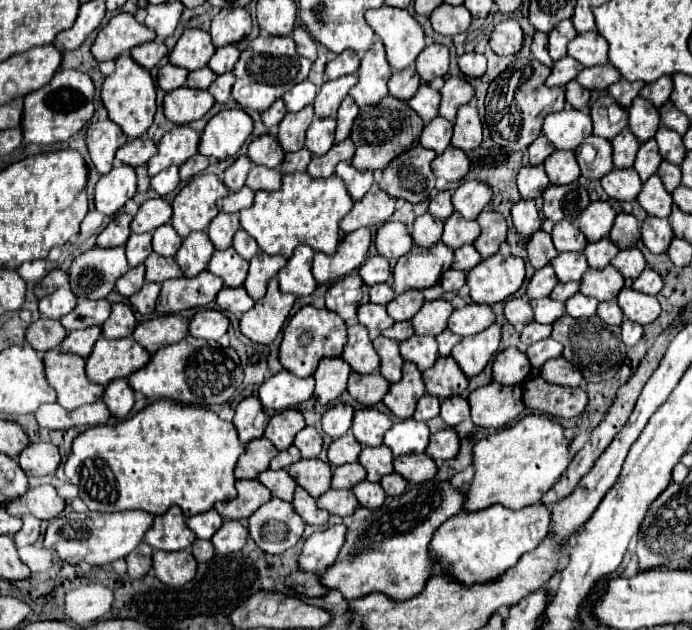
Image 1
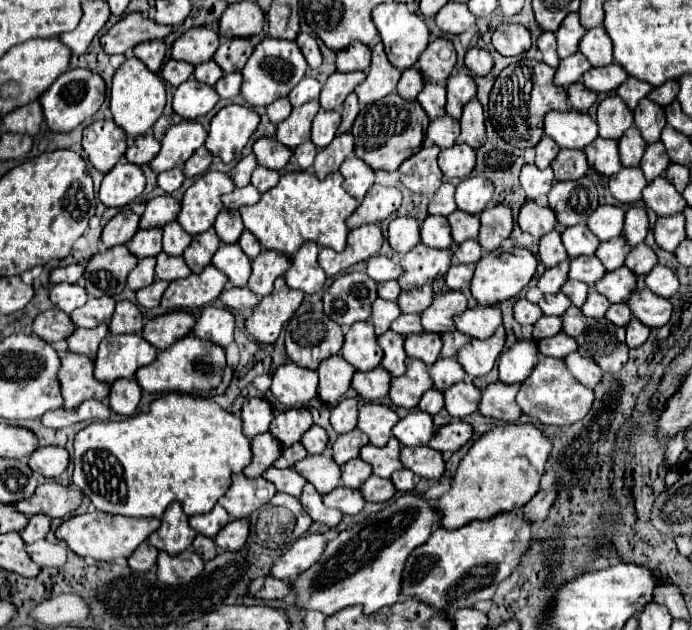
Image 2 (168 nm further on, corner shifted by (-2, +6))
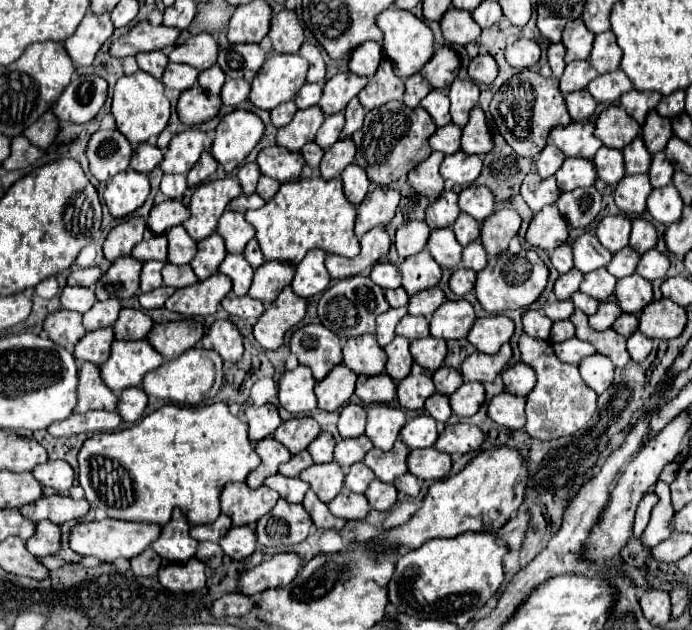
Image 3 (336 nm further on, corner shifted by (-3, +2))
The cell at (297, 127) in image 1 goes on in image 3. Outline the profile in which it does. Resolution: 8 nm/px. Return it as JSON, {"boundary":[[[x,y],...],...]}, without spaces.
{"boundary":[[[319,105],[297,111],[293,121],[277,131],[277,145],[287,147],[289,151],[299,151],[305,143],[315,139],[315,133],[319,131],[323,119],[325,117]]]}

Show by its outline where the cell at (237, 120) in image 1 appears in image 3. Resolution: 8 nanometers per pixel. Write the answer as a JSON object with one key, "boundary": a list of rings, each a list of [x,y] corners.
{"boundary":[[[235,109],[219,121],[215,129],[211,155],[223,165],[227,173],[231,173],[259,143],[263,129],[265,125],[255,113]]]}

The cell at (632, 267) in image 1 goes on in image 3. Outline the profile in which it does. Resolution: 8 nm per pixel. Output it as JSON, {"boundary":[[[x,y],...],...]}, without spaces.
{"boundary":[[[649,249],[647,253],[643,253],[637,263],[637,273],[647,281],[665,279],[667,269],[669,269],[669,259],[663,253],[659,253],[657,249]]]}

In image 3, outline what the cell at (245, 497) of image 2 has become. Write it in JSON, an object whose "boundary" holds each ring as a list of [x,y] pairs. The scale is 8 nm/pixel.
{"boundary":[[[227,483],[221,493],[221,513],[225,513],[233,525],[251,525],[269,509],[273,509],[279,495],[269,487],[249,489],[247,483]]]}

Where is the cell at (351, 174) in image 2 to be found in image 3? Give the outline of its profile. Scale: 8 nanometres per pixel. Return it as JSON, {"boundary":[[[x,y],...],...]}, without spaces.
{"boundary":[[[351,163],[341,173],[341,179],[343,179],[343,187],[345,187],[345,197],[353,205],[359,205],[365,199],[367,189],[369,189],[369,179],[365,175],[365,169],[361,169],[357,163]]]}

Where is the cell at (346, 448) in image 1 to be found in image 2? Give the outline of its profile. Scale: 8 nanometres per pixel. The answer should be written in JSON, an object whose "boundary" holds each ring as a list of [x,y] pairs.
{"boundary":[[[354,429],[350,433],[344,433],[336,439],[332,451],[334,451],[334,461],[338,465],[344,465],[346,461],[358,457],[360,447],[364,447],[368,443],[368,435],[364,435],[360,429]]]}

